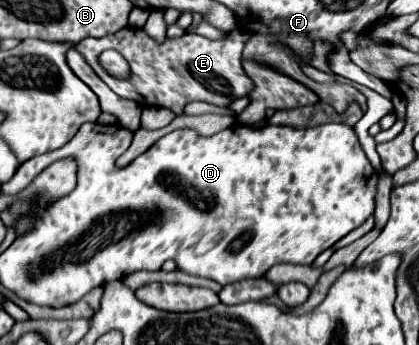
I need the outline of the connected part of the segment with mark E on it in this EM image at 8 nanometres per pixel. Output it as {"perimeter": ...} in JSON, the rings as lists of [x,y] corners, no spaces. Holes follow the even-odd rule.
{"perimeter":[[[124,27],[118,33],[100,37],[100,39],[82,39],[76,51],[88,61],[88,65],[96,71],[96,75],[120,97],[134,99],[138,95],[138,103],[148,107],[166,107],[176,115],[182,113],[186,103],[204,101],[218,107],[228,107],[234,99],[248,95],[254,87],[250,77],[242,69],[242,49],[250,39],[248,33],[234,29],[226,33],[222,39],[206,39],[200,35],[182,35],[174,39],[166,39],[162,43],[154,41],[144,29]],[[114,49],[118,51],[130,65],[130,77],[118,79],[106,73],[100,65],[98,57],[102,51]]]}

